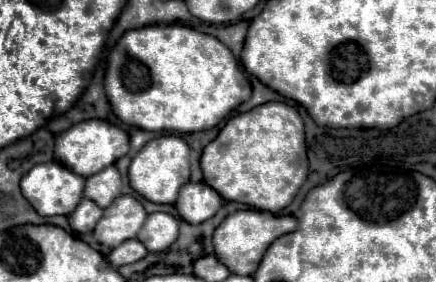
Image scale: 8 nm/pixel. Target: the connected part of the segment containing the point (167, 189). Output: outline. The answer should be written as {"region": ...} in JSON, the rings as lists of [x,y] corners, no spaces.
{"region":[[[161,135],[151,139],[129,165],[131,187],[153,203],[173,205],[181,185],[189,181],[189,145],[179,135]]]}

